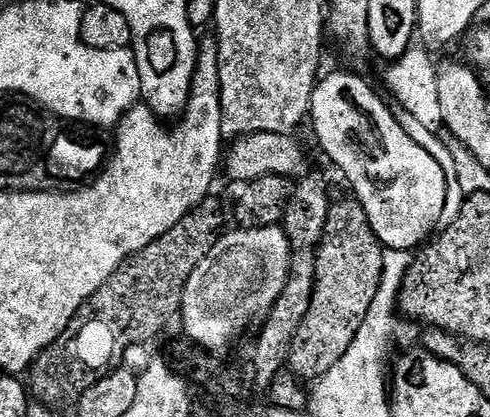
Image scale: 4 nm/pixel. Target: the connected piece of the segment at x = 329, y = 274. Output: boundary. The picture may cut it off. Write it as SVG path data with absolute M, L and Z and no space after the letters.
M355 200L334 202L316 257L316 277L310 306L291 343L288 368L305 383L316 383L347 353L382 281L385 249Z

